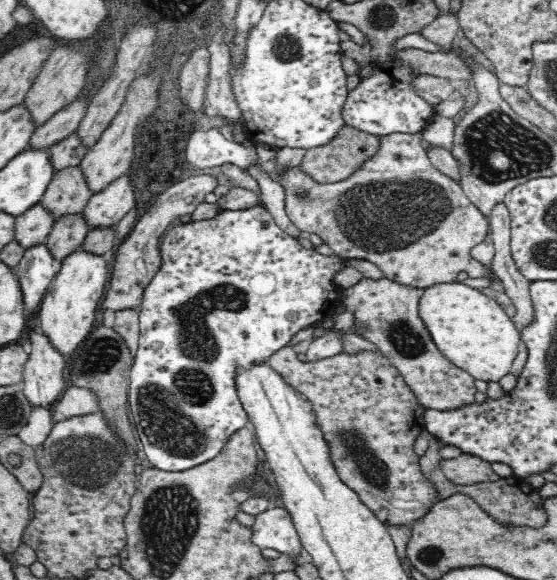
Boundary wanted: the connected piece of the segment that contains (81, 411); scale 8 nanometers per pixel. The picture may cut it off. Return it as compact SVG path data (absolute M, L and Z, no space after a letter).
M67 386L62 396L51 406L51 417L54 423L68 417L84 416L98 411L98 399L90 389Z

